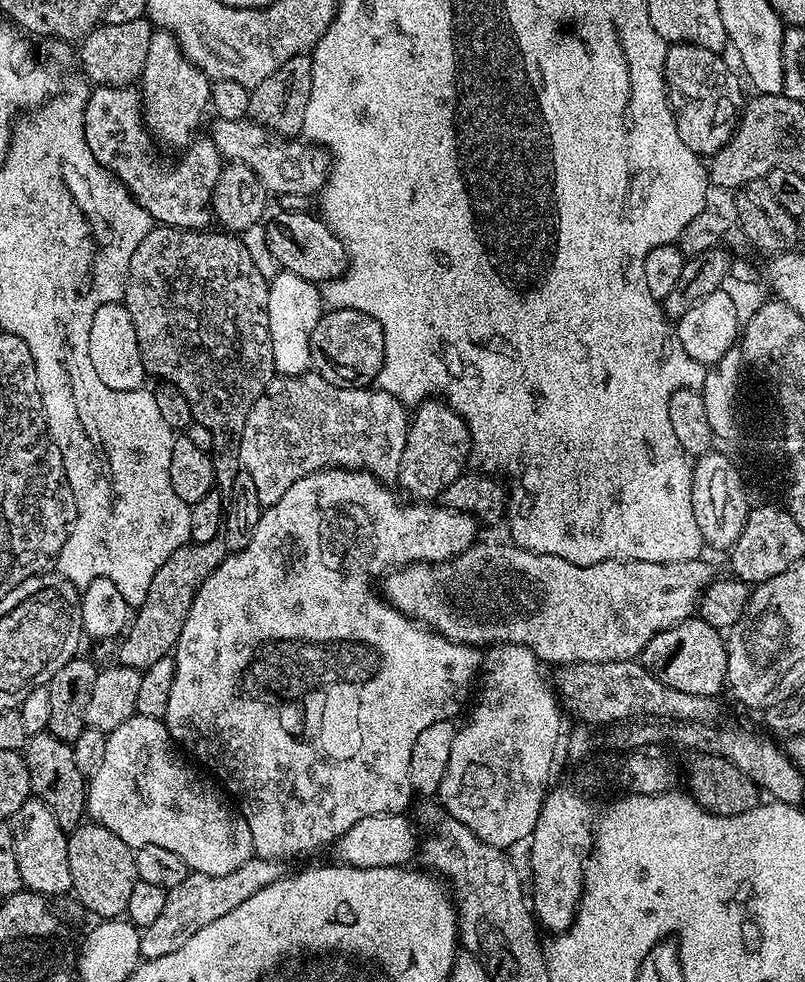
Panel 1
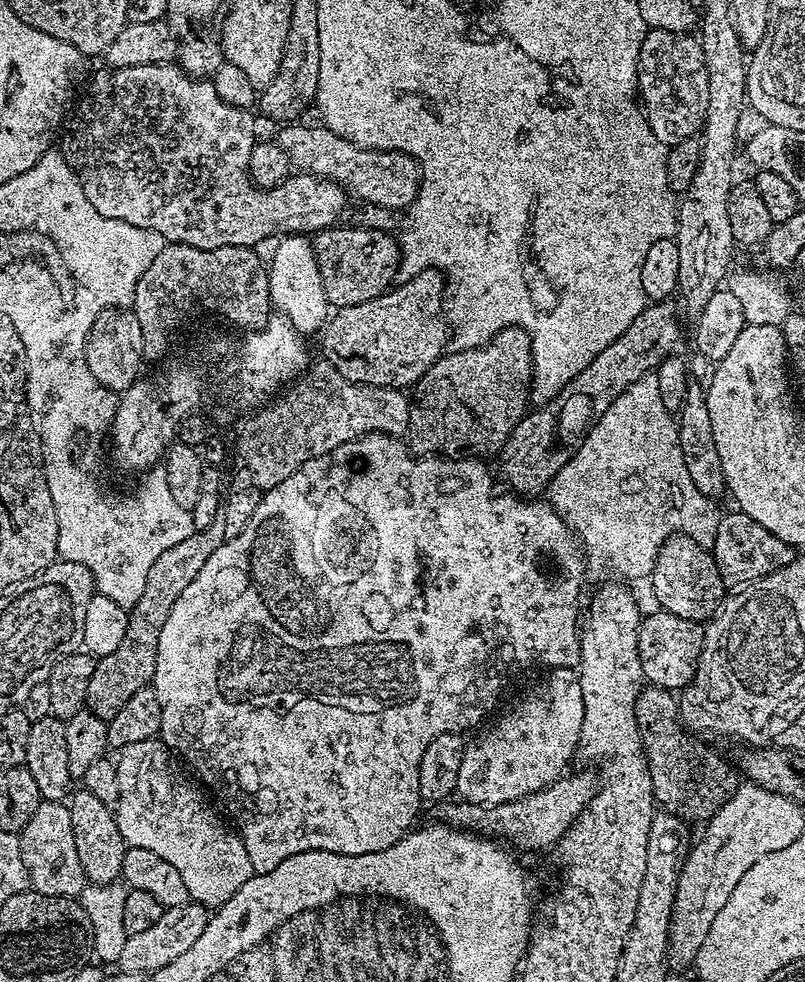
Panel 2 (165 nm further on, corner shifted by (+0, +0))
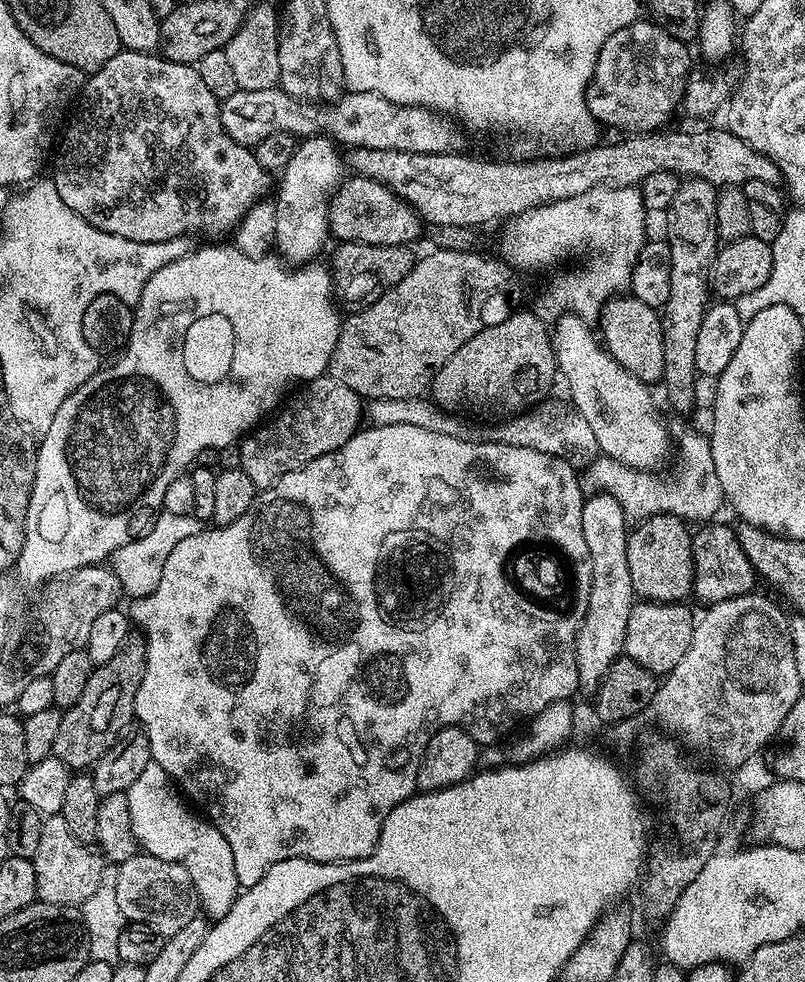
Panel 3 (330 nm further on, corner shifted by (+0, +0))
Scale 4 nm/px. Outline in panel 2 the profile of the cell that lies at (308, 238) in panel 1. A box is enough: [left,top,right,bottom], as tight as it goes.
[310,226,402,309]

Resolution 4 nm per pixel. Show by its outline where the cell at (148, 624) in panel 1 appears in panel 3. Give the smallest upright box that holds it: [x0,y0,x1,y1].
[52,637,147,770]

